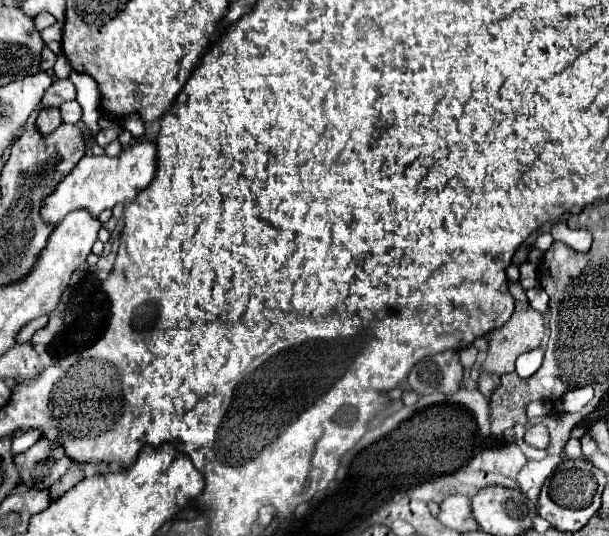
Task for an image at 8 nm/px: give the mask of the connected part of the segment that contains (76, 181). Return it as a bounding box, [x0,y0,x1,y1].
[41,140,157,224]

